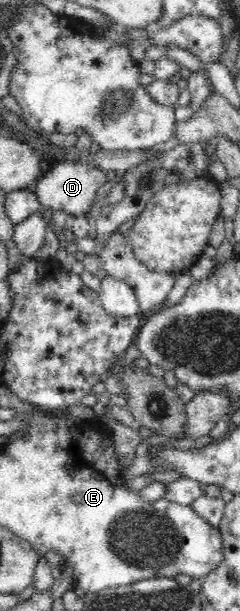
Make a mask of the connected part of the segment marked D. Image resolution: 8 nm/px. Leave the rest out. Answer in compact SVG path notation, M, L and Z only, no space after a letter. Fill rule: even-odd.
M59 161L38 178L30 189L36 194L43 210L51 208L55 212L63 210L69 216L80 215L85 214L86 210L93 206L95 191L109 178L111 175L93 164Z

